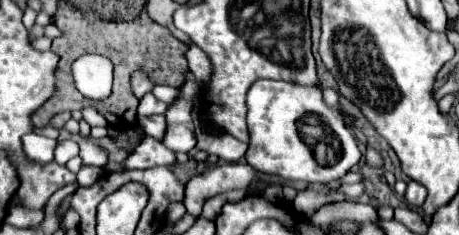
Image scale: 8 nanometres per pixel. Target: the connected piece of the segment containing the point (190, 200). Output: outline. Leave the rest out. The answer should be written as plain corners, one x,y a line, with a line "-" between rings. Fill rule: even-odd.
222,164
194,176
184,190
184,206
192,216
200,216
208,198
228,190
248,190
256,170
250,164

